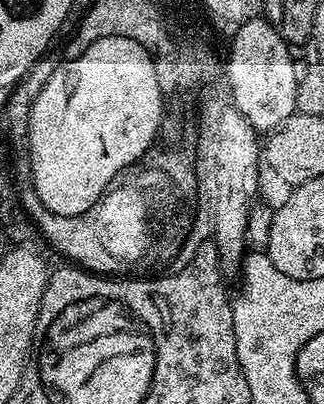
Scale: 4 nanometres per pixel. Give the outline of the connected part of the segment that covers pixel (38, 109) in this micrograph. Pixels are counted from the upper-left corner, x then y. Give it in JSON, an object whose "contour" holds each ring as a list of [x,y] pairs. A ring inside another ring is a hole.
{"contour":[[[100,37],[100,41],[81,48],[75,59],[70,59],[67,63],[60,64],[59,67],[57,64],[51,70],[45,85],[40,89],[40,93],[30,110],[30,120],[28,121],[27,141],[30,149],[32,177],[34,178],[35,191],[39,194],[40,200],[47,206],[48,210],[56,214],[74,216],[92,209],[92,205],[97,203],[98,198],[106,192],[106,187],[112,181],[112,177],[116,177],[116,173],[125,171],[128,165],[138,162],[141,155],[154,144],[158,137],[158,131],[162,128],[163,114],[164,96],[156,79],[156,65],[152,61],[148,49],[144,49],[144,45],[136,45],[134,39],[128,37]]]}

